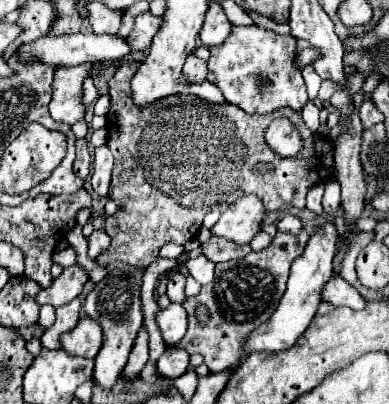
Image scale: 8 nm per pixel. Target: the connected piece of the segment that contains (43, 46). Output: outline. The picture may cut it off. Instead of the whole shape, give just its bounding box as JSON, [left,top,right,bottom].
[19,33,133,67]

